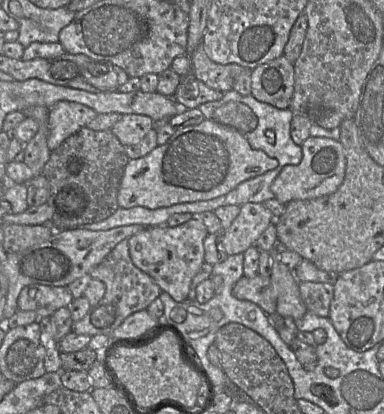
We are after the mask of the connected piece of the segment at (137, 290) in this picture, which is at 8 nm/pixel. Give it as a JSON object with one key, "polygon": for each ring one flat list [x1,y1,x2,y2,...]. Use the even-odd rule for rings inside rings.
{"polygon":[[128,240,119,242,90,273,92,279,105,284,105,294,88,313,72,325,72,332,88,336,110,335,129,315,145,310,159,297,162,290,146,273,136,267,129,255]]}

